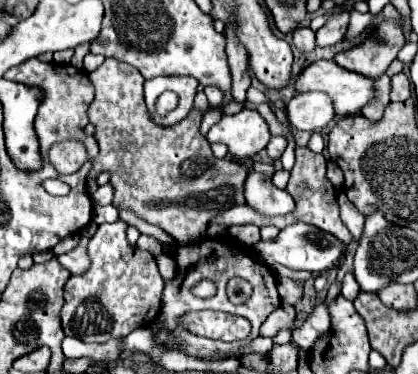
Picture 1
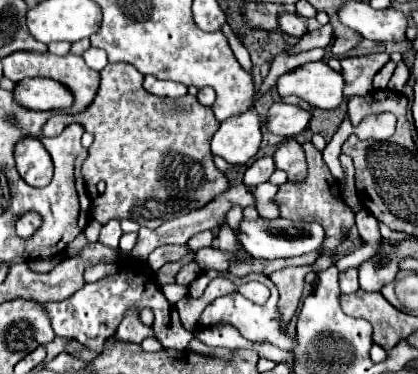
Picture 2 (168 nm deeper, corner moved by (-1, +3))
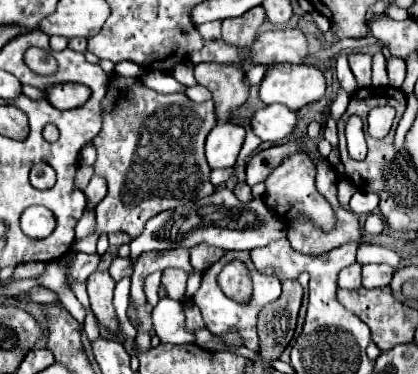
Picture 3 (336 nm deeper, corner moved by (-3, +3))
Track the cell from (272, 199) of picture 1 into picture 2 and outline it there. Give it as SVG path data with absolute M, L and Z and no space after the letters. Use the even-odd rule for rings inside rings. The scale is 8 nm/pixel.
M261 157L261 159L257 159L257 161L245 171L243 183L245 183L245 185L265 183L265 181L269 181L269 177L271 177L273 171L275 171L273 159L271 159L271 157Z

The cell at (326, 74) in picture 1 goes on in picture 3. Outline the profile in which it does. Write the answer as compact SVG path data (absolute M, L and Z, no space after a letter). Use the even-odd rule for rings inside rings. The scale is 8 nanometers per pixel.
M277 63L271 65L259 85L259 99L265 105L279 103L291 111L317 101L325 95L325 77L319 69L309 65Z

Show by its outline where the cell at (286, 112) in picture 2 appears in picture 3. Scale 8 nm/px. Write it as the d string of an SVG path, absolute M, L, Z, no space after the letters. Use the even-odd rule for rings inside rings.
M267 105L251 115L251 129L261 141L281 143L289 139L297 117L283 105Z

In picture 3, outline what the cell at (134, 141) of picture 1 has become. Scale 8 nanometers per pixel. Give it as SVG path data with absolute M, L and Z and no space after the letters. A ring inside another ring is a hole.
M113 77L103 99L103 129L93 139L97 149L95 173L103 175L109 183L109 191L105 199L95 207L95 231L83 239L73 243L75 251L81 253L95 253L95 245L101 233L127 233L129 237L137 237L143 231L147 219L163 209L173 209L175 205L185 205L185 201L207 197L215 191L209 183L209 165L205 159L205 137L217 125L213 103L193 103L181 93L161 95L147 89L137 79Z

